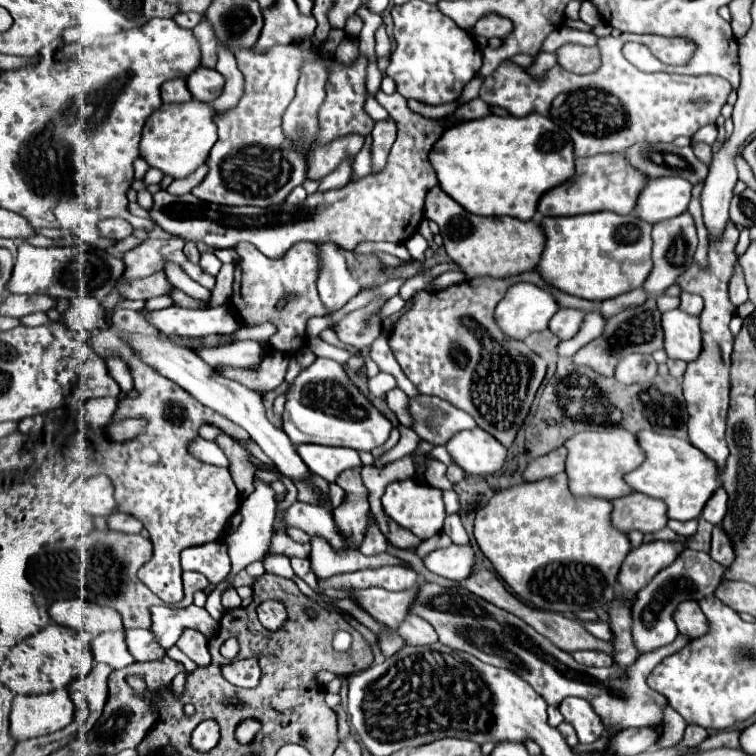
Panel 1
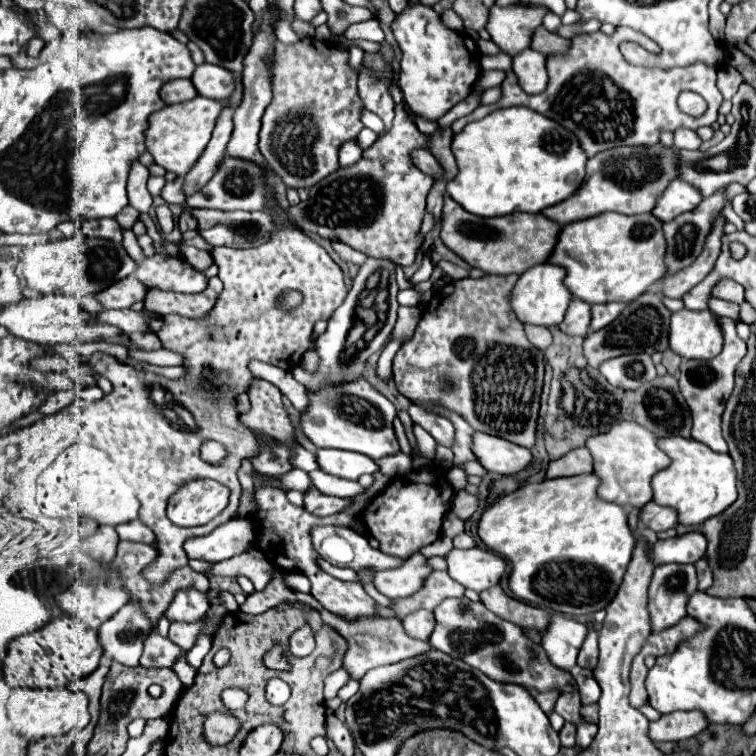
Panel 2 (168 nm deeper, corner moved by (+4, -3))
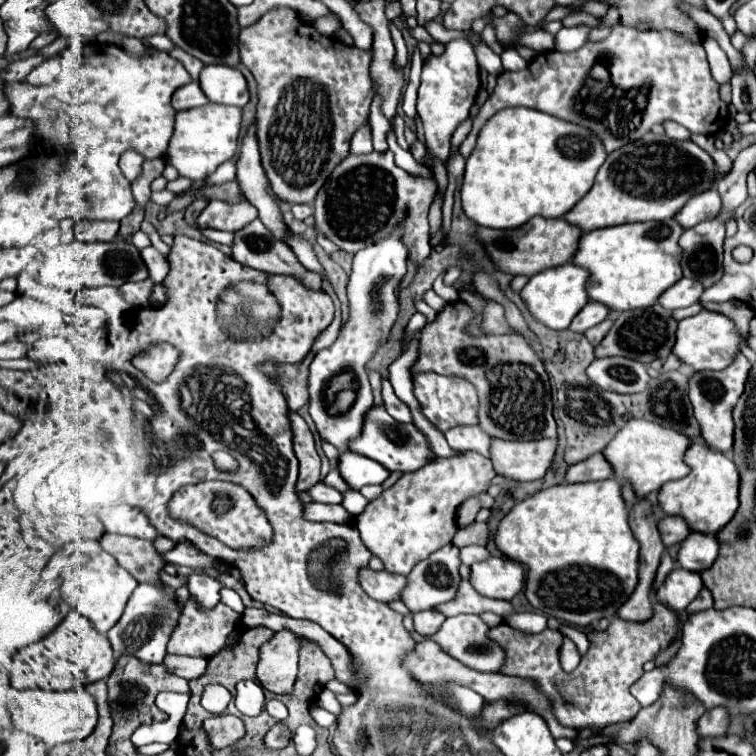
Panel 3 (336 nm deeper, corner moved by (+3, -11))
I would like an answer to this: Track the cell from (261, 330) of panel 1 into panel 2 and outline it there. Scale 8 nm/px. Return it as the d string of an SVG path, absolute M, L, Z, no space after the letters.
M135 333L129 337L142 350L153 351L162 348L162 344L155 333Z

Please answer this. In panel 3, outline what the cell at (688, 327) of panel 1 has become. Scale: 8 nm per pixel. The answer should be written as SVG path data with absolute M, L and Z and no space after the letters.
M701 310L699 314L679 322L673 354L697 372L699 370L723 370L733 362L735 354L741 350L741 338L745 338L745 334L741 334L727 316Z

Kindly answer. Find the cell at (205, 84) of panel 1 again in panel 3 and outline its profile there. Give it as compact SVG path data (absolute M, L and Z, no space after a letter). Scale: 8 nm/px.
M205 66L199 76L201 90L215 104L245 106L249 102L249 90L243 74L237 68Z

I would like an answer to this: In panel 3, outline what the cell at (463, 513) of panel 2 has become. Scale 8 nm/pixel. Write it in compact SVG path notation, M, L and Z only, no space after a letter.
M473 522L473 524L467 524L467 526L461 526L453 538L453 544L455 546L469 546L469 544L481 544L485 546L487 544L487 538L489 538L489 530L487 530L487 524L483 522Z

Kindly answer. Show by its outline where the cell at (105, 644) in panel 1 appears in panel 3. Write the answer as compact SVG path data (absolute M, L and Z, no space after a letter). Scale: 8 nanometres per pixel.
M139 584L135 588L135 592L131 594L123 616L107 632L113 652L117 656L131 654L145 664L159 664L163 660L163 656L167 654L165 646L167 646L167 640L169 640L173 628L177 626L179 612L181 612L181 606L175 602L173 594L169 594L165 588L159 588L153 584Z

